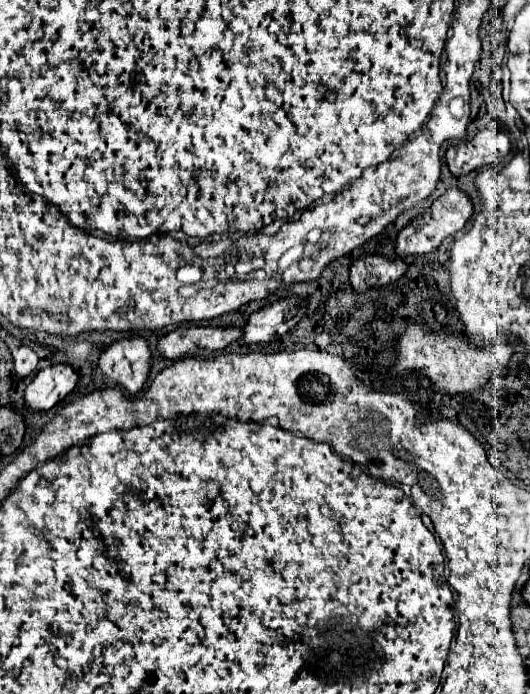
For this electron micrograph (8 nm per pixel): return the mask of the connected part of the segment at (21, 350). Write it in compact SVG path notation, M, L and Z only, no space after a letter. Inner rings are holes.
M12 336L6 338L6 344L8 344L8 348L10 348L12 356L14 356L16 374L18 374L20 378L26 378L28 374L32 374L32 372L36 370L36 366L38 366L38 356L36 356L36 352L34 352L32 348L24 346L20 340L16 340L16 338L12 338Z

